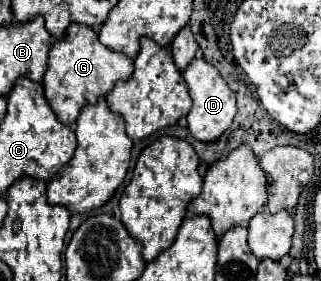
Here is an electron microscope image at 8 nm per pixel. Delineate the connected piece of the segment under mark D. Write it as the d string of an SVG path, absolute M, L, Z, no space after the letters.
M197 56L189 68L183 72L183 80L189 88L189 96L193 100L193 106L187 114L187 128L191 132L191 136L199 142L211 144L215 142L233 122L235 116L235 94L231 92L231 88L225 84L225 80L221 78L221 74L217 72L217 68L213 68L209 62L205 62L201 56Z

